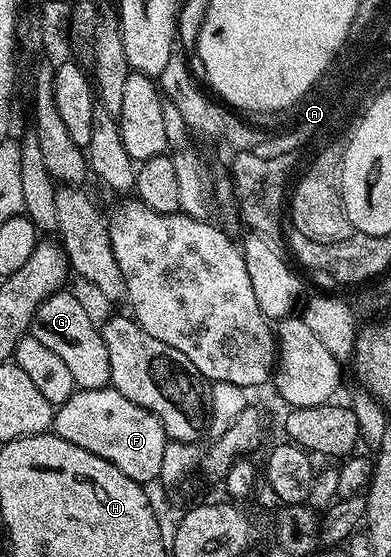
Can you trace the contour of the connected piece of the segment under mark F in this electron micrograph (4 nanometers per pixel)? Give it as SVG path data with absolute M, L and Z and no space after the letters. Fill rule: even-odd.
M109 385L87 391L75 390L68 401L57 404L52 431L64 437L64 441L72 441L72 445L96 453L96 457L104 457L104 461L116 465L120 473L143 485L158 479L168 442L157 417L136 405L136 401L128 401L124 393Z

